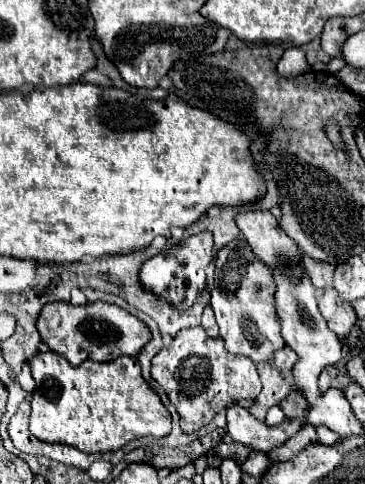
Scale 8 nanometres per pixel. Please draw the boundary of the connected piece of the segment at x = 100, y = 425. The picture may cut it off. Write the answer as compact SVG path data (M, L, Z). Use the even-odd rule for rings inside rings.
M47 351L35 353L29 367L37 383L29 431L39 441L71 445L83 453L111 453L139 437L165 437L171 431L171 415L141 377L135 357L117 357L111 363L85 361L73 367L61 355Z

